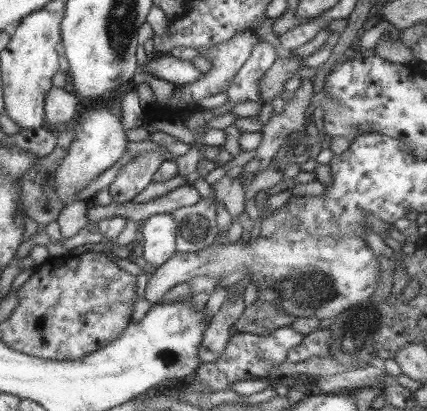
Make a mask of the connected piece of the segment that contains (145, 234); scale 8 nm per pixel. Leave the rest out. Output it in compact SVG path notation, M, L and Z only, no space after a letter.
M170 214L151 215L141 223L140 239L143 244L145 264L159 268L175 253L176 224Z

